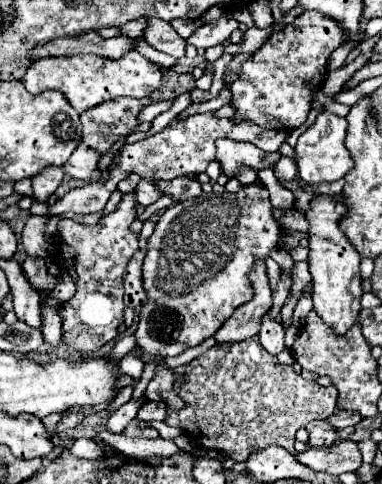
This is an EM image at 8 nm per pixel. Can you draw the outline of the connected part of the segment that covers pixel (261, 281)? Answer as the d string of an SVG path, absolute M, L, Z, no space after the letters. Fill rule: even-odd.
M257 263L249 273L249 279L253 281L255 297L249 303L237 307L237 311L221 325L221 329L215 333L217 343L235 343L257 335L261 327L261 315L265 315L271 309L273 297L269 289L265 263Z

